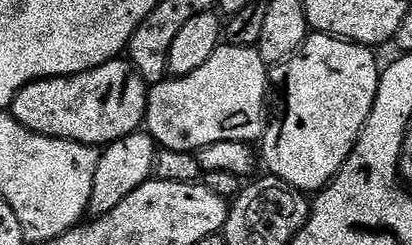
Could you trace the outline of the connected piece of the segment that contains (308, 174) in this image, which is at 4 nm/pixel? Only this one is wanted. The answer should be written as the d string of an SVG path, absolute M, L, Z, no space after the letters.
M322 33L308 34L307 39L301 45L301 49L288 57L283 63L276 63L270 68L269 79L279 90L279 119L270 120L265 134L261 140L263 146L263 157L261 153L261 163L268 167L270 174L276 179L284 179L290 187L296 187L297 190L304 193L318 193L334 179L337 172L345 165L345 161L351 156L351 150L355 147L355 142L359 139L361 129L369 117L369 113L375 104L377 89L379 88L379 77L381 74L381 63L375 60L376 52L370 47L364 47L362 43L352 43L349 39L337 39L333 35Z

